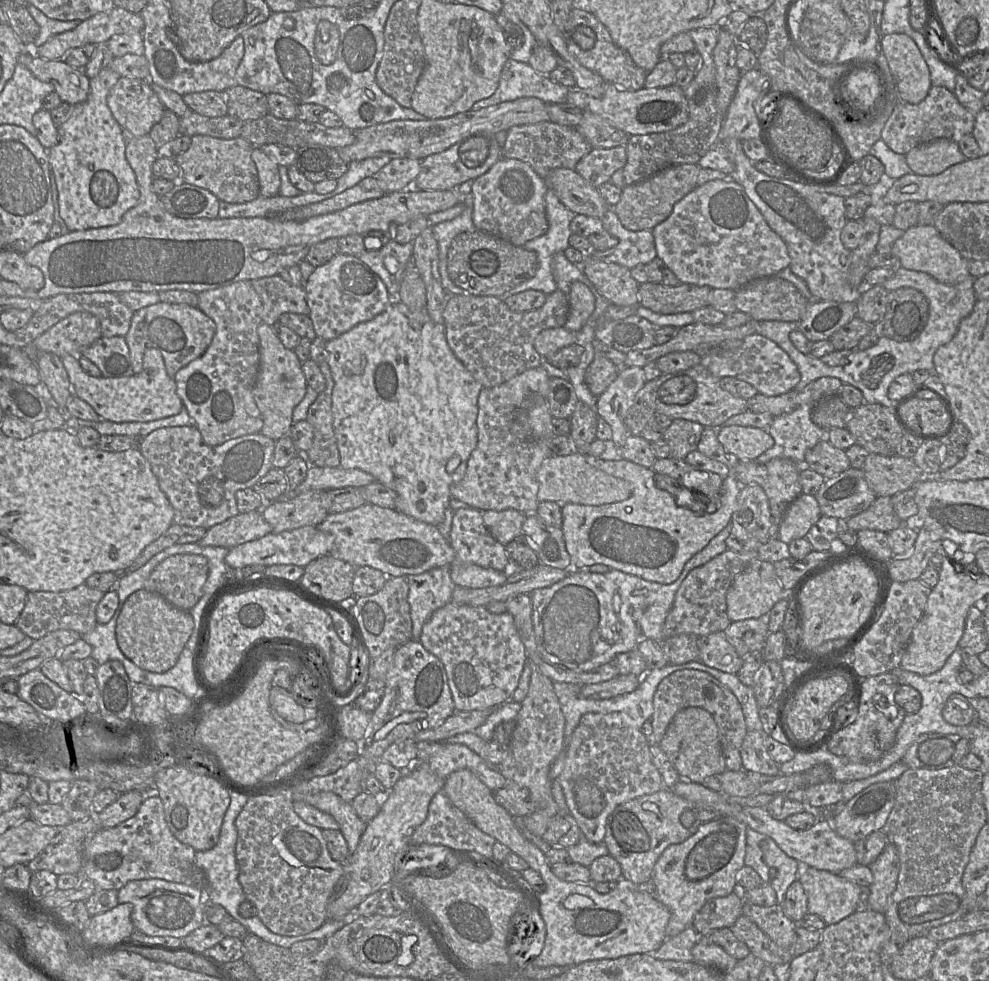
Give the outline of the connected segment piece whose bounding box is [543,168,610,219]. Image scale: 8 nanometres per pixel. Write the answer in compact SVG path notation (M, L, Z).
M556 168L544 178L559 200L575 214L602 219L610 209L599 194L598 188L590 185L574 169Z

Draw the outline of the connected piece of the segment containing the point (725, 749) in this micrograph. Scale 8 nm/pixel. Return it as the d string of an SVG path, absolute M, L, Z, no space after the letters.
M678 670L665 677L657 686L653 698L654 711L651 717L652 735L656 744L663 739L667 727L677 712L688 707L700 707L708 711L717 727L726 769L738 771L743 769L741 745L747 733L747 726L742 707L736 696L710 674L695 670Z

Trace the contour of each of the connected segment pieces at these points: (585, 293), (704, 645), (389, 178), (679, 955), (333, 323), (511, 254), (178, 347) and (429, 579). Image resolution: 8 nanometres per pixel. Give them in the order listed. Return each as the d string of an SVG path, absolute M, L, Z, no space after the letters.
M577 281L571 284L567 298L569 315L564 327L577 332L588 323L595 309L595 297L585 284Z
M724 631L714 632L698 639L699 660L719 671L737 674L742 666L741 658L728 642Z
M409 158L392 159L376 175L386 194L412 187L420 172L421 161Z
M691 926L676 936L666 939L658 950L648 954L660 960L692 962L694 961L692 948L699 940L700 935Z
M338 253L329 262L314 269L305 282L306 301L317 337L329 341L359 323L384 312L392 303L381 278L360 258Z
M478 230L458 234L448 247L447 271L451 281L474 296L501 297L531 279L537 268L536 252Z
M162 301L143 307L134 312L130 329L124 337L129 348L132 370L134 374L139 374L143 370L144 352L154 348L161 353L167 374L174 379L181 368L205 353L215 332L215 322L198 307Z
M449 565L407 575L406 580L409 584L412 639L420 641L423 625L437 609L451 601L456 584L451 579Z

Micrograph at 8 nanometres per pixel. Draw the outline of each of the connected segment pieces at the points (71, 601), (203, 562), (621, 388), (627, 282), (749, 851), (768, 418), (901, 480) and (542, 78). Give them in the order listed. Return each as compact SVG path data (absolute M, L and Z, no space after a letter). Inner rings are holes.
M85 583L74 589L61 592L28 592L25 606L15 622L15 625L26 636L34 640L60 629L73 630L82 637L91 632L97 625L96 608L104 595L105 592L92 589Z
M176 554L160 562L144 589L157 593L181 610L191 610L203 595L208 559L199 554Z
M623 368L616 380L598 397L596 405L598 417L610 425L613 433L612 441L617 447L623 447L629 436L625 418L636 394L645 383L643 368Z
M584 255L583 273L611 304L640 305L638 297L640 284L632 278L627 267Z
M747 828L744 865L753 868L763 882L776 892L777 903L782 904L789 886L798 878L798 861L785 854L770 837Z
M802 404L794 411L777 418L774 418L774 416L769 413L754 413L747 410L741 414L730 417L722 425L712 428L715 430L716 434L727 426L745 426L765 429L774 439L774 445L754 461L757 463L766 463L775 458L786 458L804 466L807 450L814 447L822 439L829 441L827 436L827 431L829 430L818 427L811 419L811 412L814 406L815 404Z
M869 453L862 468L869 487L877 497L889 496L913 487L923 474L913 458Z
M508 59L503 66L496 91L473 104L479 110L518 98L535 97L546 104L566 103L569 88L553 82L549 74L535 71L528 63Z

